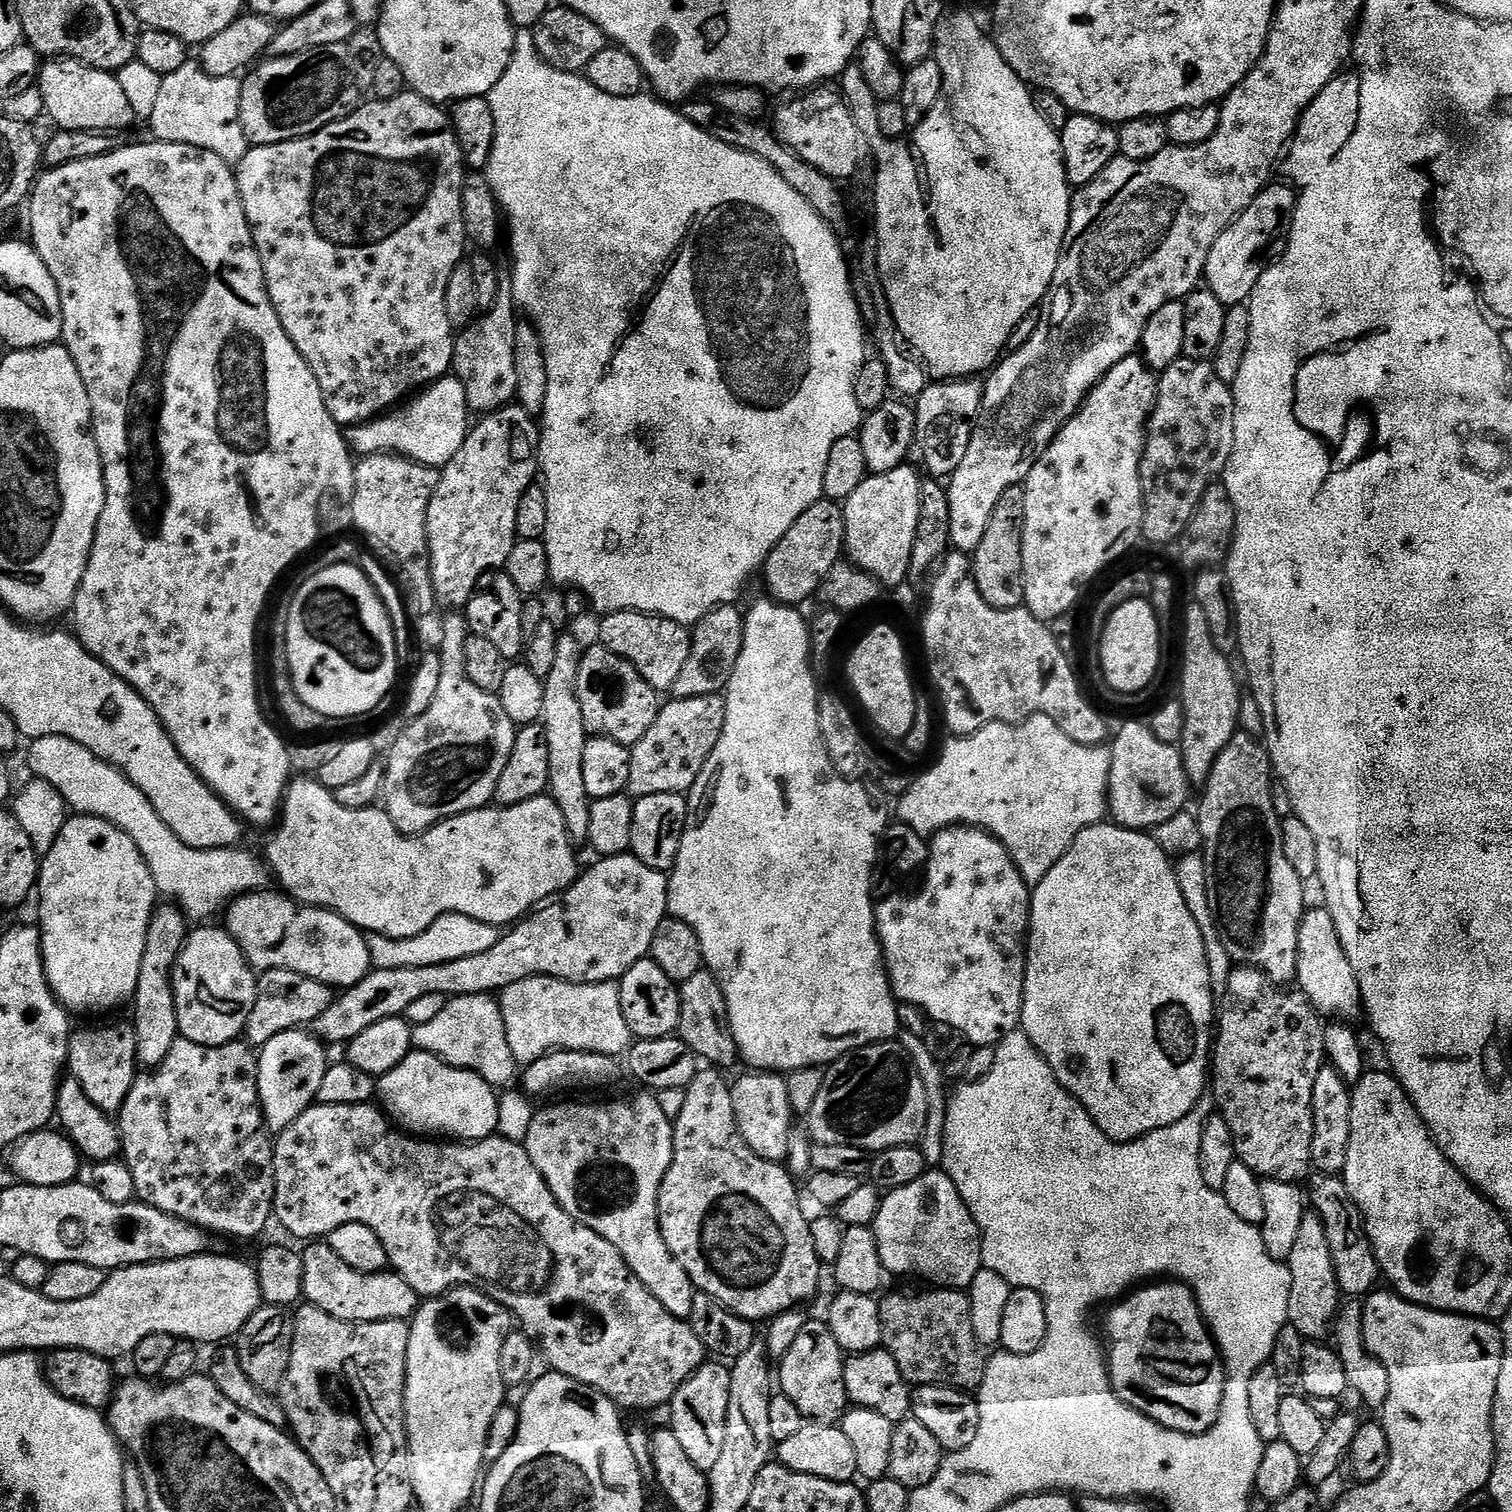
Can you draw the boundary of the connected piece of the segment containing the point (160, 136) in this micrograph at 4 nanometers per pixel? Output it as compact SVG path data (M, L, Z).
M189 60L179 70L163 76L152 102L150 128L159 143L192 145L198 149L208 149L230 165L237 165L250 147L240 120L242 82L236 76L212 76L204 72L199 63Z

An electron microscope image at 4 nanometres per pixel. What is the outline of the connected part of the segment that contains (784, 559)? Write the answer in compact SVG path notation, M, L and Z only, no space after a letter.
M821 498L800 515L798 522L782 534L782 538L768 555L762 569L767 595L777 604L800 606L803 600L817 595L822 578L830 574L835 564L841 563L844 552L844 510L837 501Z

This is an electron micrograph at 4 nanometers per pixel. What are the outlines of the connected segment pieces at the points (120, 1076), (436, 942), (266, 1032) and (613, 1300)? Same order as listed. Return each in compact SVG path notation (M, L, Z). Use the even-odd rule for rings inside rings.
M131 1023L100 1024L97 1028L77 1027L71 1038L67 1071L81 1083L86 1097L99 1110L107 1114L119 1113L120 1107L126 1102L126 1094L130 1094L130 1086L138 1075L136 1043Z
M448 912L434 921L425 932L409 940L395 940L373 932L367 933L367 938L373 968L402 970L406 966L438 966L442 962L458 962L458 958L470 958L470 954L482 954L482 950L490 950L490 946L494 946L501 935L497 925L478 922L466 914Z
M270 968L259 973L256 982L256 1001L254 1010L244 1027L243 1039L252 1046L262 1046L274 1038L274 1034L295 1032L305 1026L311 1026L318 1014L330 1007L334 999L334 989L306 978L289 968Z
M315 1103L275 1137L272 1150L272 1161L276 1171L275 1219L280 1219L281 1226L290 1235L304 1240L303 1242L313 1238L327 1238L331 1232L338 1230L338 1226L350 1222L370 1226L370 1230L374 1230L374 1234L382 1238L382 1246L386 1246L389 1265L406 1282L410 1282L410 1286L414 1286L414 1290L422 1298L440 1296L450 1288L476 1288L494 1298L494 1302L498 1302L512 1313L519 1331L525 1332L538 1345L539 1351L548 1359L551 1371L561 1372L563 1376L576 1380L579 1384L597 1388L603 1396L609 1396L624 1410L667 1405L672 1395L697 1372L701 1364L705 1363L706 1350L698 1334L694 1334L687 1320L679 1320L674 1314L670 1314L670 1310L666 1310L666 1306L662 1306L662 1302L658 1302L658 1298L654 1298L654 1294L650 1294L650 1290L642 1286L638 1277L620 1259L620 1251L610 1246L606 1238L602 1238L586 1225L579 1224L574 1218L570 1218L570 1214L566 1214L566 1210L562 1210L562 1206L548 1189L548 1183L534 1166L523 1143L516 1141L515 1144L514 1141L500 1135L493 1134L484 1140L471 1142L441 1142L436 1138L417 1138L415 1135L393 1130L387 1115L375 1103L354 1106Z

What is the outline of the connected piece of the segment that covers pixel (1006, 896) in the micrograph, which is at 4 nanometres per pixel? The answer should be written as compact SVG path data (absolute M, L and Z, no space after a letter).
M957 826L957 827L955 827L955 828L944 828L944 829L942 829L942 830L941 830L941 831L940 831L940 832L937 832L937 833L936 833L936 835L935 835L935 836L933 836L933 837L931 837L931 840L930 840L930 843L929 843L929 845L928 845L928 863L927 863L927 865L926 865L926 871L925 871L925 872L924 872L924 873L923 873L923 876L924 876L924 884L925 884L925 886L926 886L926 887L928 887L928 888L968 888L968 904L960 904L960 905L958 905L958 906L957 906L957 908L956 908L956 912L957 912L957 914L958 914L958 915L960 915L960 921L958 921L958 922L957 922L957 924L956 924L956 932L952 932L952 928L951 928L951 926L950 926L950 925L948 925L948 924L928 924L928 925L924 925L924 923L926 923L926 922L927 922L927 920L932 920L932 919L934 919L934 918L935 918L935 916L936 916L936 912L935 912L935 910L934 910L934 909L932 909L932 907L934 907L934 906L935 906L935 904L936 904L936 896L935 896L935 894L934 894L934 893L932 893L932 892L931 892L931 890L930 890L930 889L928 889L928 888L920 888L920 889L918 889L918 890L917 890L917 892L916 892L916 893L914 893L914 894L913 894L913 896L912 896L912 897L910 897L910 898L909 898L909 900L896 900L896 899L897 899L897 898L888 898L888 899L885 899L885 900L884 900L884 901L883 901L883 902L880 902L880 903L877 903L877 904L876 904L876 905L875 905L875 909L876 909L876 934L877 934L877 936L879 936L879 938L880 938L880 943L881 943L881 945L882 945L882 951L883 951L883 953L884 953L884 963L885 963L885 965L886 965L886 967L887 967L887 970L888 970L888 979L889 979L889 980L891 980L891 982L892 982L892 990L893 990L893 993L894 993L894 995L895 995L895 997L896 997L896 999L897 999L897 1001L900 1001L900 1002L903 1002L903 1003L905 1003L905 1004L913 1004L913 1005L914 1005L914 1007L916 1007L916 1008L919 1008L919 1009L920 1009L920 1011L921 1011L921 1012L923 1012L923 1013L924 1013L924 1015L925 1015L925 1017L927 1017L927 1019L928 1019L928 1020L929 1020L929 1021L932 1021L932 1022L935 1022L935 1023L936 1023L936 1024L944 1024L944 1025L945 1025L945 1027L946 1027L946 1028L951 1028L951 1029L952 1029L952 1031L953 1031L953 1032L955 1032L955 1033L956 1033L956 1034L959 1034L959 1035L960 1035L960 1036L961 1036L961 1037L962 1037L962 1035L964 1035L964 1036L965 1036L965 1038L966 1038L966 1039L968 1039L968 1040L969 1040L969 1042L970 1042L970 1043L969 1043L969 1045L972 1045L972 1046L995 1046L995 1045L997 1045L997 1044L999 1044L999 1042L1000 1042L1000 1039L1002 1039L1002 1037L1004 1037L1004 1036L1005 1036L1005 1035L1006 1035L1006 1034L1010 1034L1010 1033L1011 1033L1011 1032L1014 1032L1014 1031L1017 1031L1017 1029L1019 1029L1019 1028L1020 1028L1020 1015L1021 1015L1021 1014L1022 1014L1022 1002L1023 1002L1023 1001L1024 1001L1024 965L1025 965L1025 963L1026 963L1026 957L1027 957L1027 955L1028 955L1028 945L1027 945L1027 943L1026 943L1026 941L1027 941L1027 938L1028 938L1028 925L1029 925L1029 923L1030 923L1030 913L1031 913L1031 911L1032 911L1032 906L1033 906L1033 903L1034 903L1034 897L1032 897L1032 896L1031 896L1031 894L1030 894L1030 893L1028 893L1028 892L1031 892L1031 891L1030 891L1030 886L1029 886L1029 884L1027 884L1027 882L1026 882L1026 881L1025 881L1025 880L1024 880L1024 879L1023 879L1023 878L1022 878L1022 874L1021 874L1021 873L1020 873L1020 871L1019 871L1019 870L1017 870L1017 869L1016 869L1016 863L1015 863L1015 862L1014 862L1014 861L1012 861L1012 859L1011 859L1011 858L1010 858L1010 854L1009 854L1009 853L1008 853L1008 852L1007 852L1007 851L1006 851L1006 850L1005 850L1005 849L1004 849L1004 847L1003 847L1003 846L1002 846L1002 842L1001 842L1001 841L1000 841L1000 840L996 840L996 839L995 839L995 838L993 838L993 837L992 837L992 836L991 836L991 835L990 835L990 834L989 834L989 832L986 832L986 831L984 831L984 829L982 829L982 828L969 828L969 827L967 827L967 826Z

